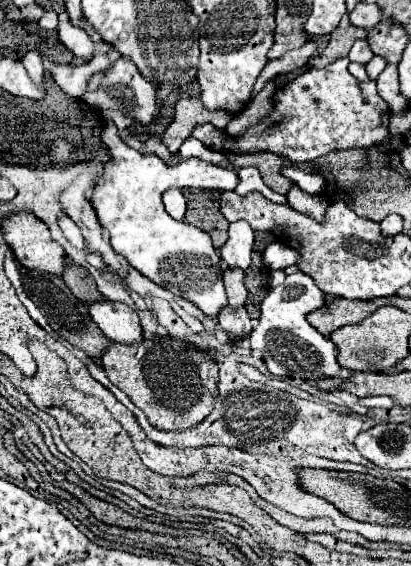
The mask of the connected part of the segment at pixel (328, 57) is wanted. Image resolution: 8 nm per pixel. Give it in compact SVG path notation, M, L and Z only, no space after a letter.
M344 16L344 18L340 20L338 28L332 32L328 46L326 46L320 54L312 56L310 62L308 62L308 66L312 66L312 68L322 68L322 66L326 66L326 64L332 64L332 62L338 60L338 58L348 56L352 44L354 44L356 40L360 40L360 38L366 38L366 34L368 34L368 30L352 26L350 20L348 20L348 16Z

